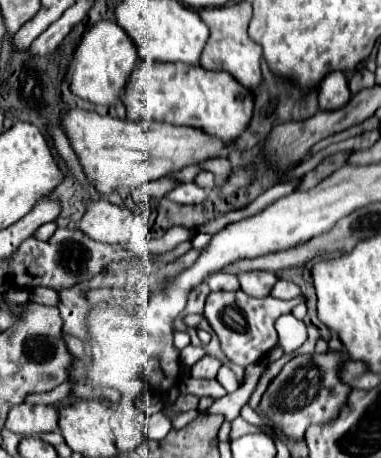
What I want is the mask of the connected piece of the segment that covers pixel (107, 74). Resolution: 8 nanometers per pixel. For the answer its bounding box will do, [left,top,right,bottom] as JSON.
[70,20,140,108]

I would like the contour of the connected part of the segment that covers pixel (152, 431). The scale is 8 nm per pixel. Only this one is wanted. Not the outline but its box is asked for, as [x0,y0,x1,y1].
[144,414,172,440]

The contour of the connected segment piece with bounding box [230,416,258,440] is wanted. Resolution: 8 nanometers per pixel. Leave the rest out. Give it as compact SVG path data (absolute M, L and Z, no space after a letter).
M238 416L238 418L234 418L232 420L232 430L230 430L230 440L234 440L234 438L240 438L242 434L248 434L248 432L256 432L258 428L256 426L252 426L252 424L248 424L242 416Z

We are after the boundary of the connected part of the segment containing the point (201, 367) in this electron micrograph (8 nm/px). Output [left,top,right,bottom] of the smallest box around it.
[190,356,222,378]

